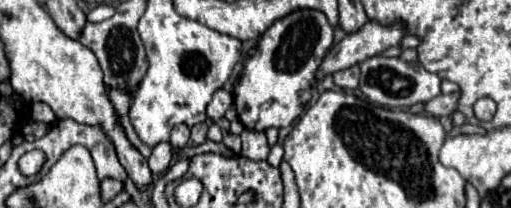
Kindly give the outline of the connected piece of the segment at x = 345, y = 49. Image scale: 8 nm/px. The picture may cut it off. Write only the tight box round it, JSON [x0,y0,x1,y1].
[315,20,403,82]

